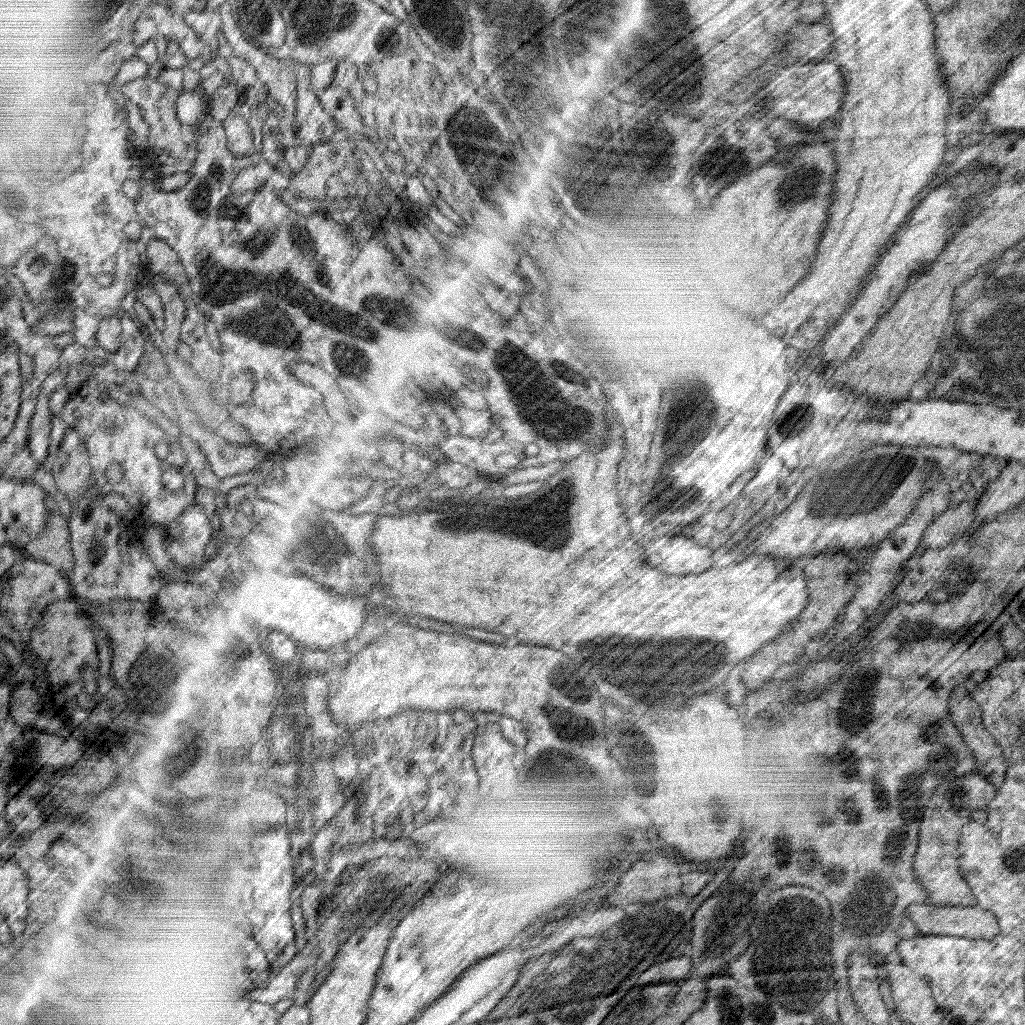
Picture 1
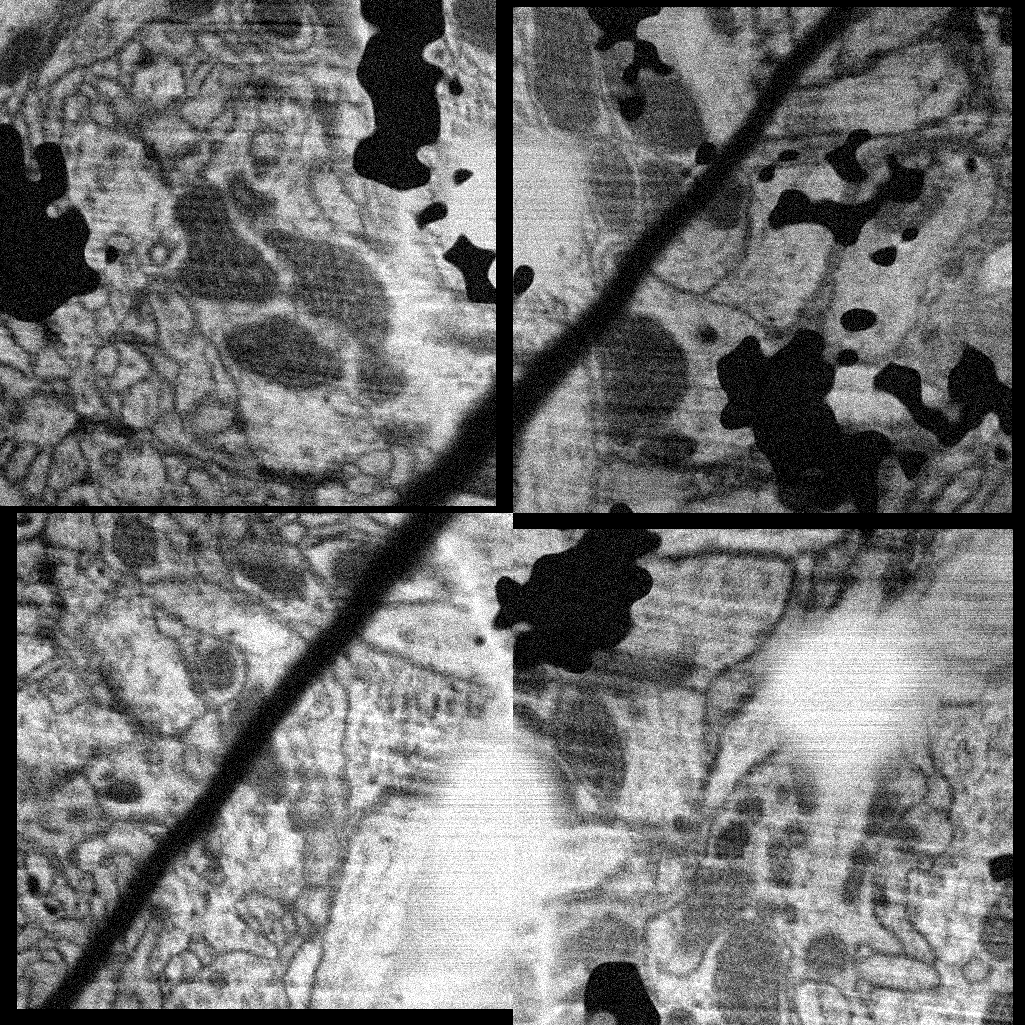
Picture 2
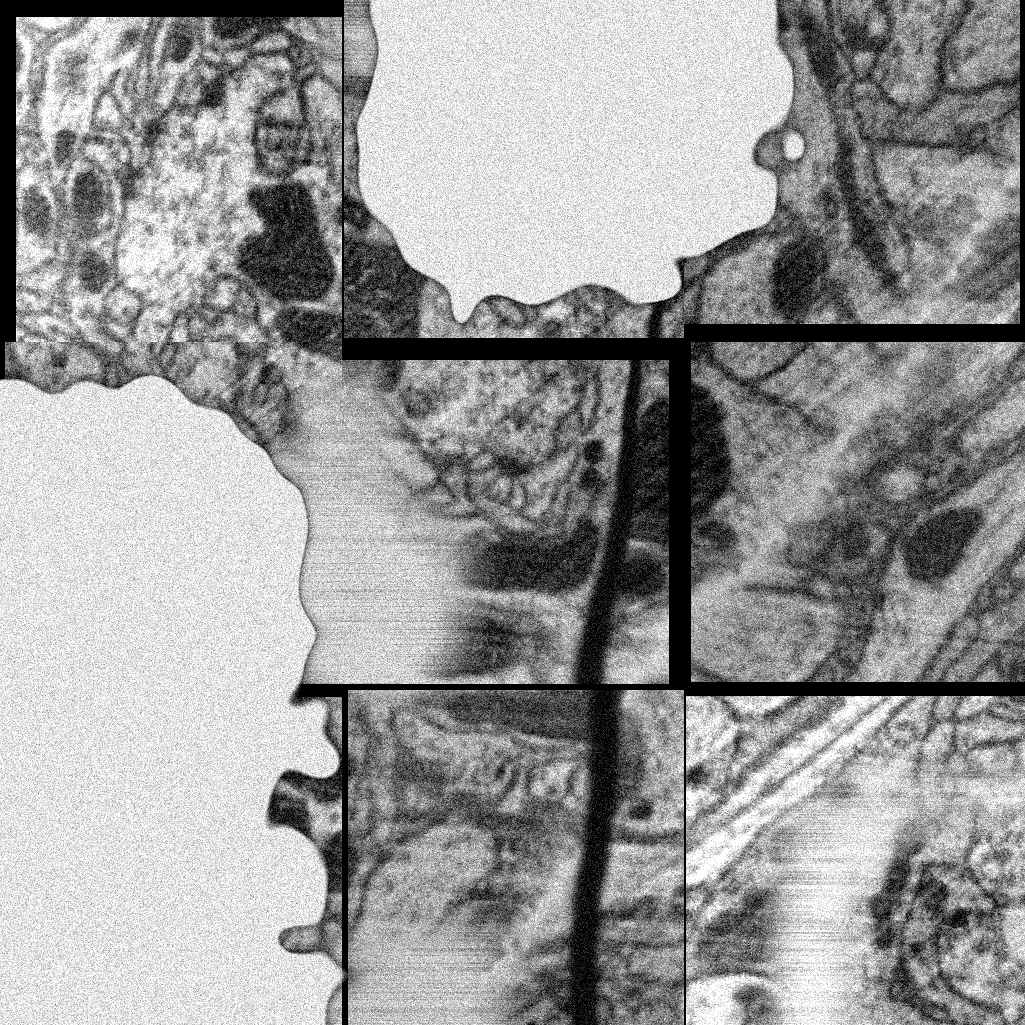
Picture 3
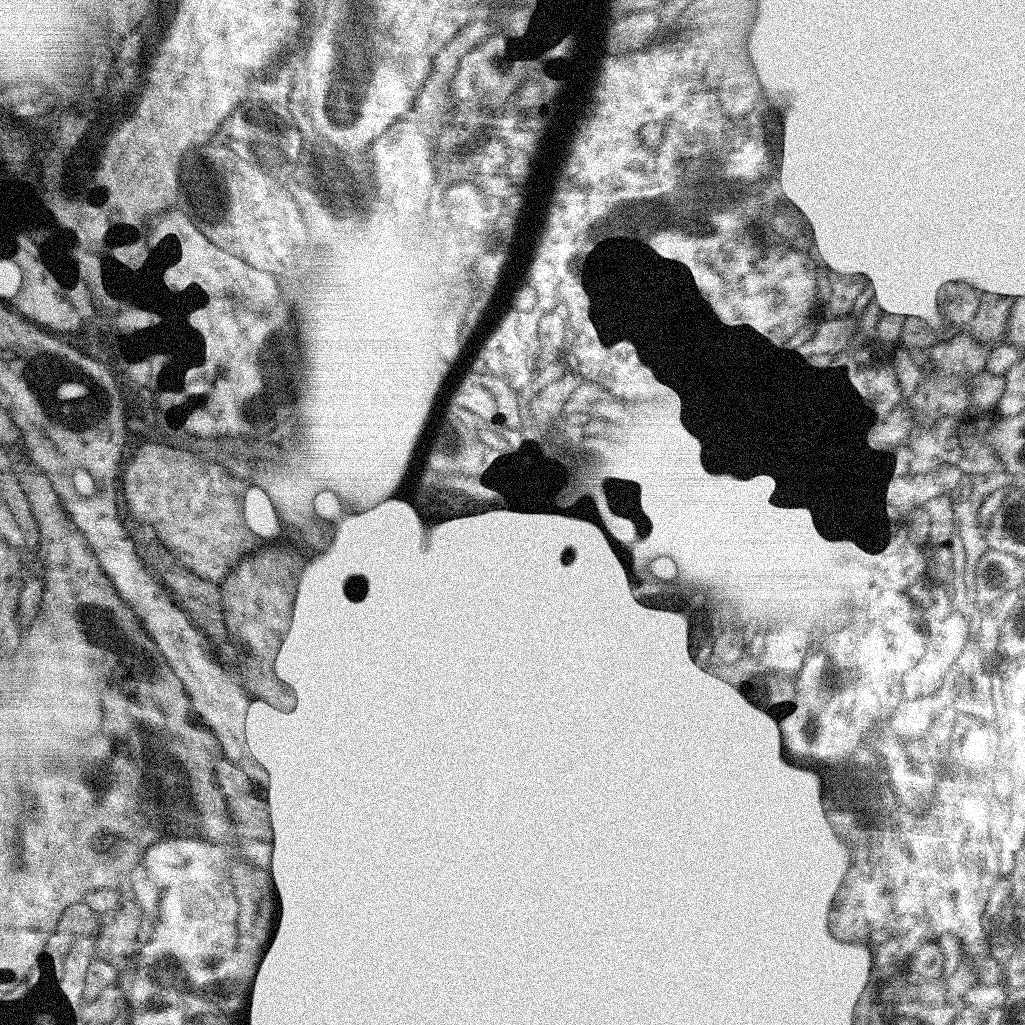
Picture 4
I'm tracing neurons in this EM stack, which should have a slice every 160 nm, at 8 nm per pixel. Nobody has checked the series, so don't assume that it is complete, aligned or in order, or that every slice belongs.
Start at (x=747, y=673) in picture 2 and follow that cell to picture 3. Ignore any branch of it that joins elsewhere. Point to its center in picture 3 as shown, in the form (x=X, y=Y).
(x=759, y=733)

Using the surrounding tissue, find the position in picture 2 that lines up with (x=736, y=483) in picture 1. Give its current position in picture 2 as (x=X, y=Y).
(x=708, y=436)

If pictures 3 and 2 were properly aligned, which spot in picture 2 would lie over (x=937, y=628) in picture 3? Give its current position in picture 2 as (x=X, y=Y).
(x=902, y=573)

